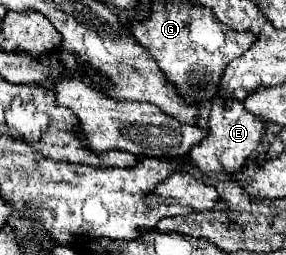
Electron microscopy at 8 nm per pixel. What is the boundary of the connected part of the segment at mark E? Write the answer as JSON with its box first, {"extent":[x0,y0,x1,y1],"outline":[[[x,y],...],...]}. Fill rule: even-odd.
{"extent":[189,99,265,177],"outline":[[[213,99],[211,115],[209,115],[209,131],[213,131],[215,135],[205,137],[199,145],[195,145],[189,151],[189,161],[205,177],[211,177],[213,173],[237,173],[239,169],[243,169],[249,155],[257,149],[265,127],[263,127],[263,121],[255,119],[255,115],[245,113],[245,109],[239,101],[235,101],[235,99]]]}

